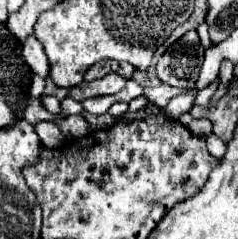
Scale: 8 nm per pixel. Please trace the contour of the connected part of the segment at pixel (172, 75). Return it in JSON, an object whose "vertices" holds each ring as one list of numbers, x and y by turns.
{"vertices":[[189,30,177,40,177,48,169,48,157,62,157,76,161,82,185,90,195,90,205,48,195,30]]}

